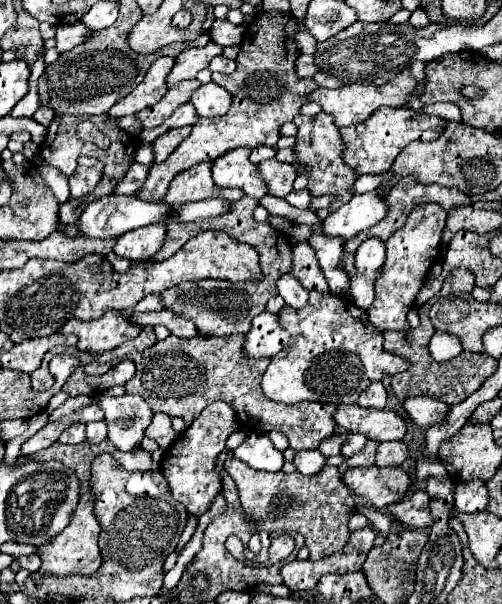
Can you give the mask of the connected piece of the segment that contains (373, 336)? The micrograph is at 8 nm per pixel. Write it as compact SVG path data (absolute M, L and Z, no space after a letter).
M312 290L306 308L294 310L284 306L278 318L284 330L294 332L294 336L282 352L272 356L262 376L262 390L270 400L284 404L304 400L354 404L372 380L384 380L408 368L404 358L388 354L382 348L382 332L370 324L366 310L352 304L352 300Z

